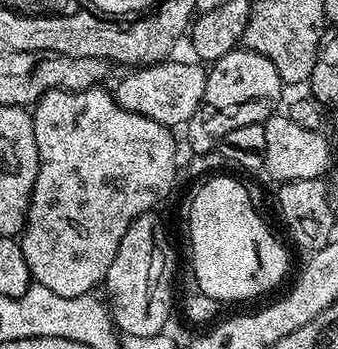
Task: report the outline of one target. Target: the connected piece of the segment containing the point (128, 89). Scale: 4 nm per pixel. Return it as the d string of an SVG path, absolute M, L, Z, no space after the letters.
M164 58L158 63L145 64L128 71L131 73L121 77L119 85L113 88L116 102L133 114L153 118L153 122L161 122L168 126L186 125L203 99L207 74L202 63L186 64L183 60L175 59Z

